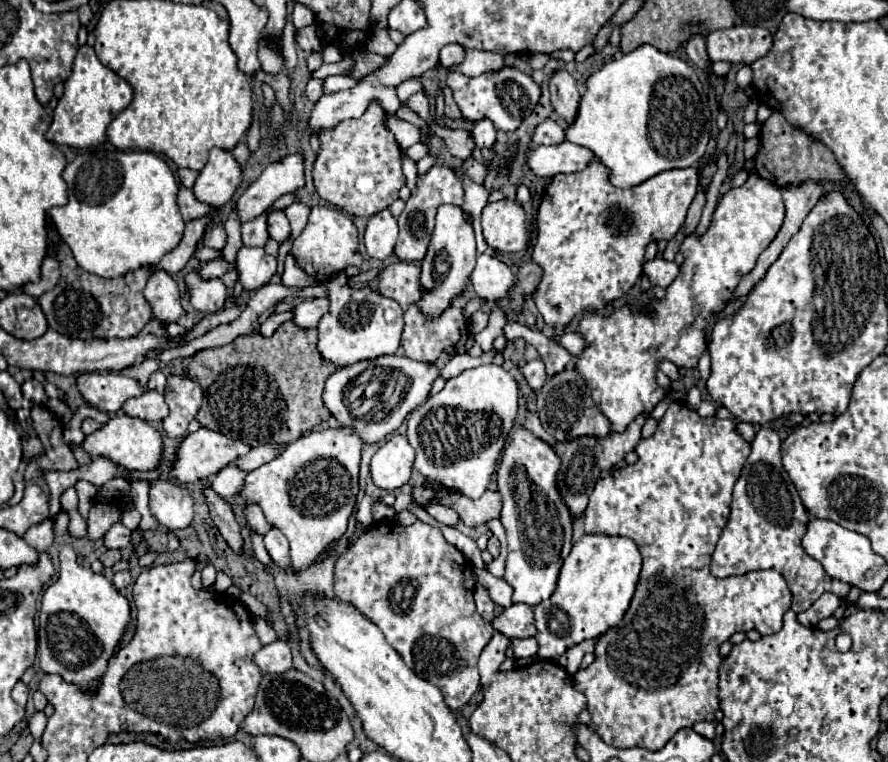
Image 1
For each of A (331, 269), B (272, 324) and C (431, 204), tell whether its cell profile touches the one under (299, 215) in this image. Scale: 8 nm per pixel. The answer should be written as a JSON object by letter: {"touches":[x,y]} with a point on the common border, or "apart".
{"A":{"touches":[305,225]},"B":"apart","C":"apart"}

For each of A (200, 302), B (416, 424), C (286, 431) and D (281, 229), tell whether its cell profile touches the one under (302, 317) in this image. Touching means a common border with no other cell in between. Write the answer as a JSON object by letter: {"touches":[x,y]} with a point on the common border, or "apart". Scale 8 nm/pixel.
{"A":"apart","B":"apart","C":{"touches":[302,326]},"D":"apart"}

